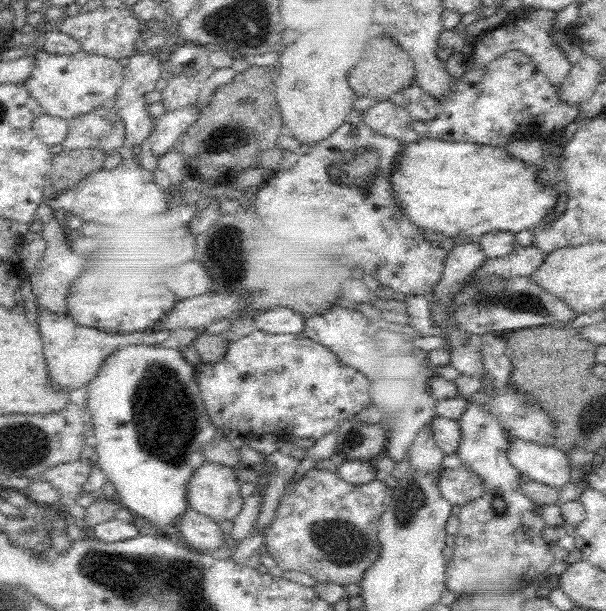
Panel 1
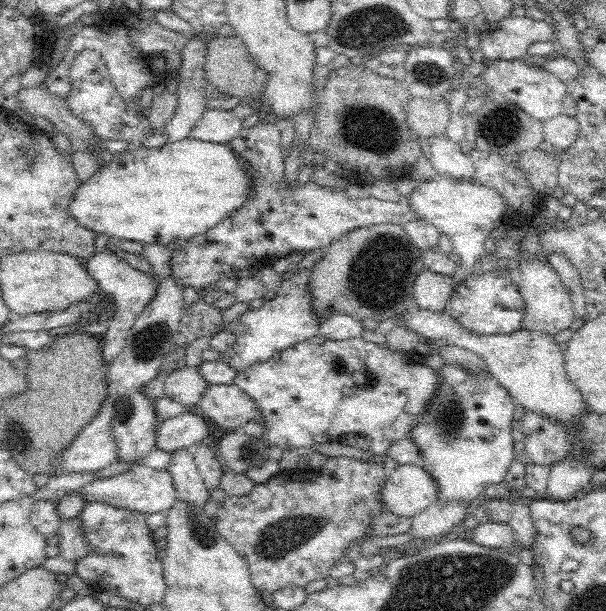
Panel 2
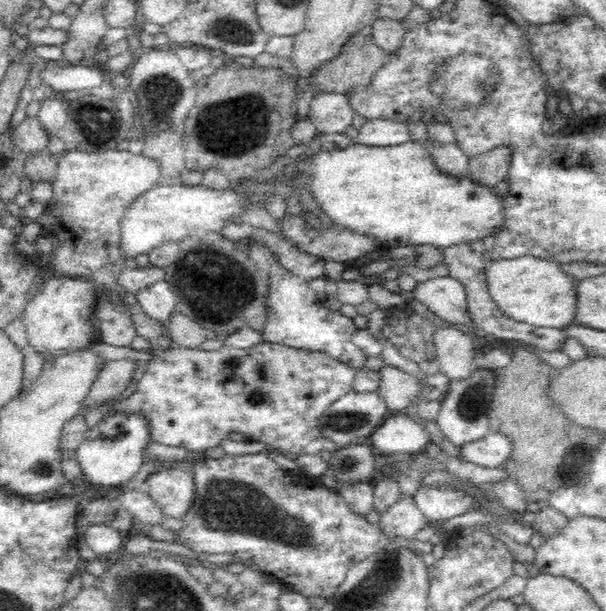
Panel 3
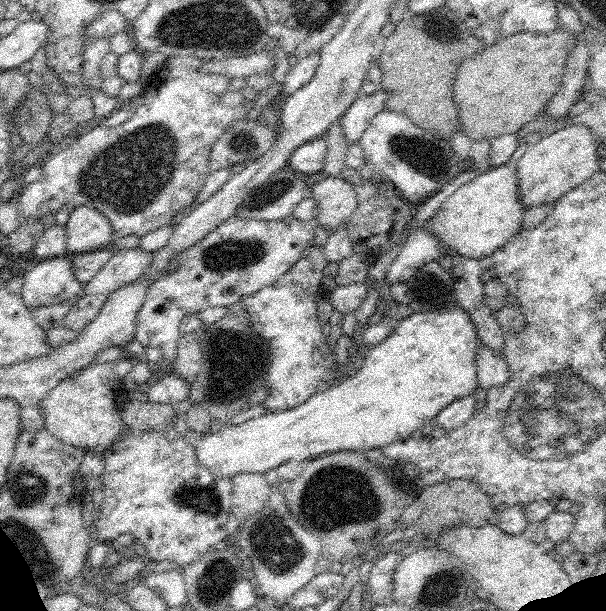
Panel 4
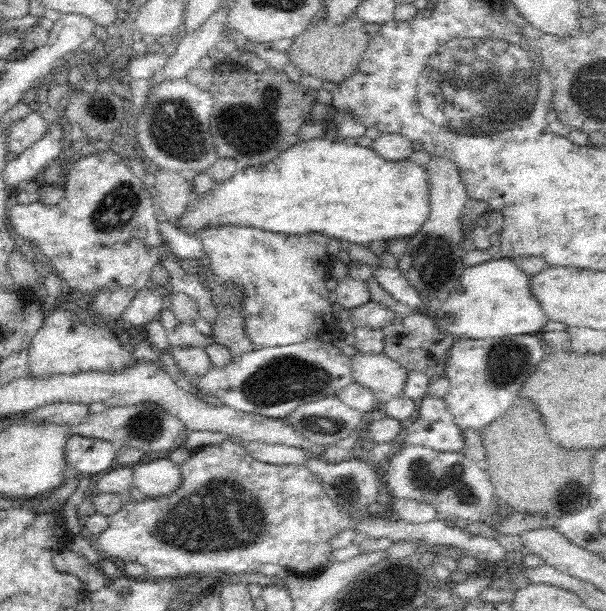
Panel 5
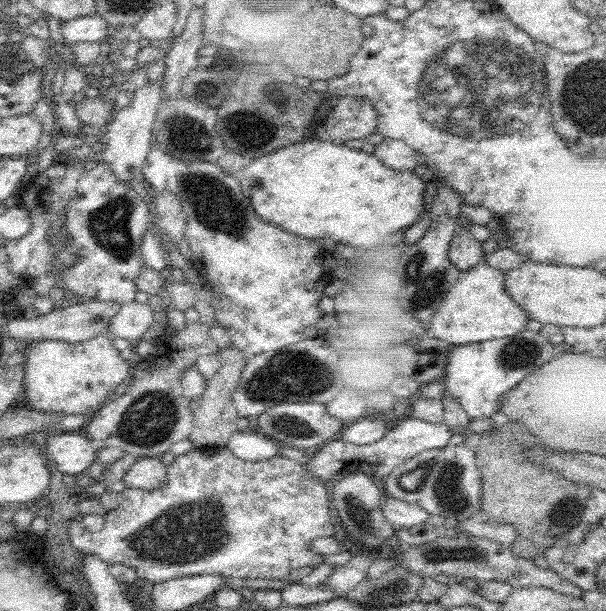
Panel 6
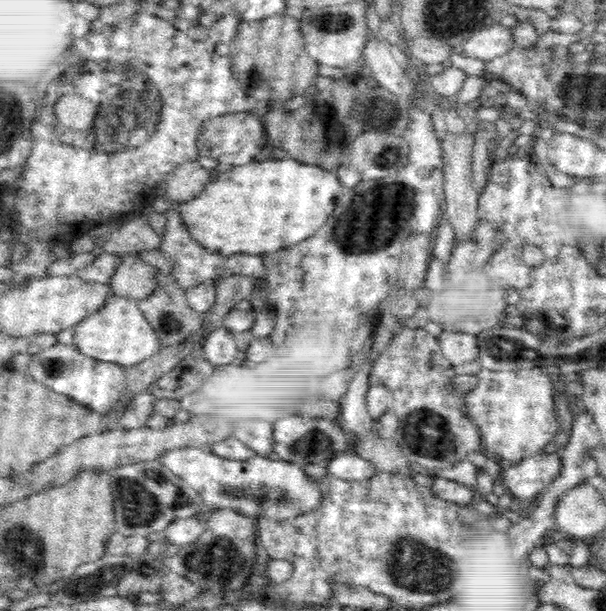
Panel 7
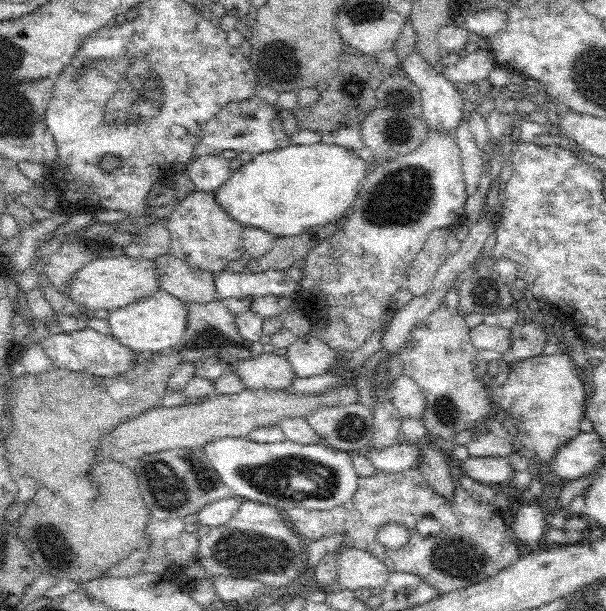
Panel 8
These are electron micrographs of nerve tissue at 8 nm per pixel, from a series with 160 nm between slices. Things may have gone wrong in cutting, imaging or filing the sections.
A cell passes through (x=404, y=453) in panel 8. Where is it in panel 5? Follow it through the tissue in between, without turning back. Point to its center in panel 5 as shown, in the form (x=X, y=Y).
(x=276, y=455)

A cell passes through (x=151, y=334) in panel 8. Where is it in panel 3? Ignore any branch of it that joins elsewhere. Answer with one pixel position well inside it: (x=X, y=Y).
(x=540, y=292)

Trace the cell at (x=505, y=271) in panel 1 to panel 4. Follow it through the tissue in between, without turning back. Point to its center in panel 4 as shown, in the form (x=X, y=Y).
(x=422, y=247)

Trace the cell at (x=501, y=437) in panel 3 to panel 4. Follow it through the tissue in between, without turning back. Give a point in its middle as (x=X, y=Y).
(x=355, y=118)

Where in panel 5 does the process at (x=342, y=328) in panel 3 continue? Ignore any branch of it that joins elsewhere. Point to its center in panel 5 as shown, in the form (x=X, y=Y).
(x=285, y=275)

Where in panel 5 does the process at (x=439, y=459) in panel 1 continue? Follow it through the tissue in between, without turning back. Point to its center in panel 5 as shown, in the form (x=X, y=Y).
(x=309, y=593)

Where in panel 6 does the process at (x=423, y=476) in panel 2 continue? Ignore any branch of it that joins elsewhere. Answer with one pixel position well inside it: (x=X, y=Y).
(x=148, y=474)

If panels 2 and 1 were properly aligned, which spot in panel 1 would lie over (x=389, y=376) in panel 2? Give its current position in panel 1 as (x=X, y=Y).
(x=216, y=376)

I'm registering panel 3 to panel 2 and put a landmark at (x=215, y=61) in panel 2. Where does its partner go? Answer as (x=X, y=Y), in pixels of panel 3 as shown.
(x=382, y=63)

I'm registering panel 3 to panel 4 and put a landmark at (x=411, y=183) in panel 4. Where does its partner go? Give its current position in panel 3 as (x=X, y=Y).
(x=462, y=360)

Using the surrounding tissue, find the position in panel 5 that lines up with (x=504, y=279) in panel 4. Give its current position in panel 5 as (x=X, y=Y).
(x=501, y=228)

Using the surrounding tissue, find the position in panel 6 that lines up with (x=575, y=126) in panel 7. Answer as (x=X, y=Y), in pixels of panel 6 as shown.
(x=10, y=106)

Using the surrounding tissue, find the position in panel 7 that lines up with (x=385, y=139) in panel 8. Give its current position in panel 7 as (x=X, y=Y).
(x=365, y=158)

